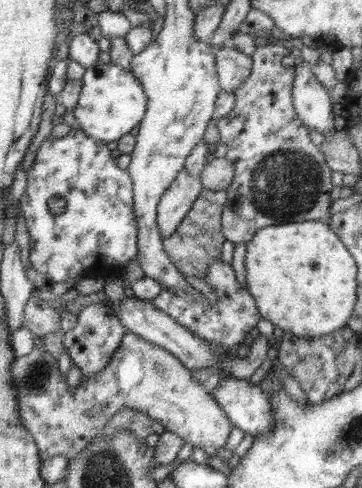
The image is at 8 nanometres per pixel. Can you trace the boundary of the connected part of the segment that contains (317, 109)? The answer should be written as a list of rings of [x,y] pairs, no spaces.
[[[308,63],[294,66],[296,78],[292,84],[293,107],[306,128],[318,130],[324,138],[334,136],[334,113],[330,94],[314,78]]]

